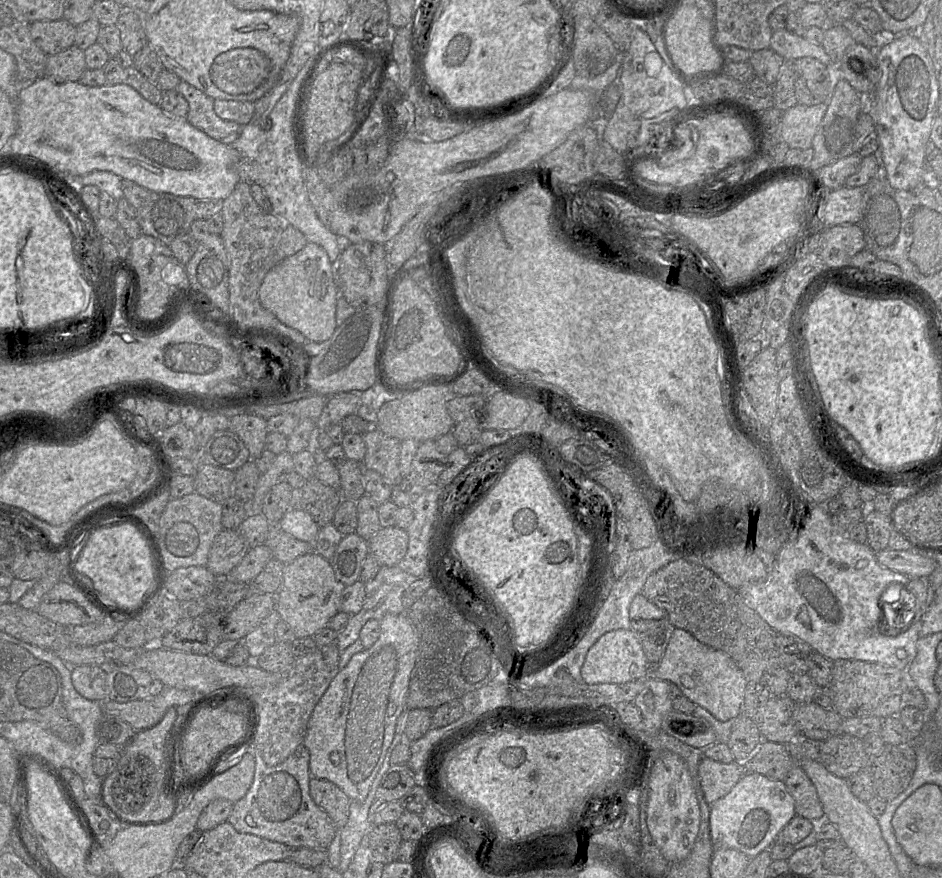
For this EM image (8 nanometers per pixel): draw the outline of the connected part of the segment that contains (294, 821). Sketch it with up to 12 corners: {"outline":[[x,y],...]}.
{"outline":[[308,749],[267,765],[227,822],[289,848],[327,850],[337,828],[311,797]]}

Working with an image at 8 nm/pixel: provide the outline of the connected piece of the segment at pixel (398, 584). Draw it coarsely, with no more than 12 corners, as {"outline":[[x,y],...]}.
{"outline":[[381,566],[365,583],[365,603],[337,634],[340,652],[363,626],[406,613],[404,592],[417,580],[399,566]]}

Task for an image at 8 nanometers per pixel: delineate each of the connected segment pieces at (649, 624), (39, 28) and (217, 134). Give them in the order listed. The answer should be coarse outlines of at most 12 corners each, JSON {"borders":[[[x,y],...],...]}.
{"borders":[[[631,620],[651,664],[660,662],[675,629],[660,620]],[[63,18],[34,21],[30,35],[46,55],[74,45],[76,26]],[[182,80],[176,90],[188,102],[186,118],[224,144],[242,126],[220,118],[214,99]]]}

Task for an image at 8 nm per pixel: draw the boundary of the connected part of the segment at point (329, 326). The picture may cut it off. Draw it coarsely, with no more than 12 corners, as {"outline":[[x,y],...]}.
{"outline":[[310,242],[270,269],[262,306],[307,341],[337,327],[327,252]]}

